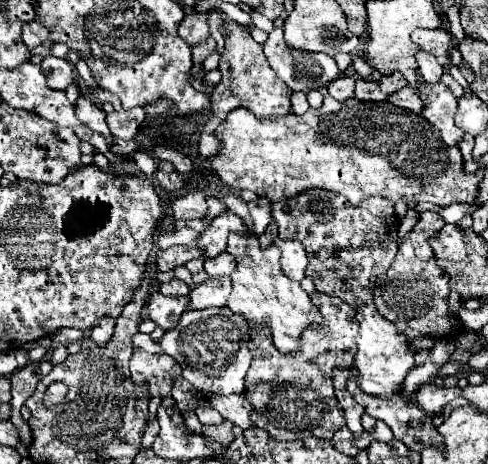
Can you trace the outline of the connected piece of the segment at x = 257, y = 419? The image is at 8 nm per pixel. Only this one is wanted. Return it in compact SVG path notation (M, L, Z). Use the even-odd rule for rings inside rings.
M318 291L312 293L312 303L320 309L320 313L324 317L324 325L314 327L310 331L306 329L304 331L304 345L296 353L290 353L290 355L278 353L270 341L268 329L250 329L250 337L252 337L250 351L252 351L254 359L252 359L250 371L246 375L246 399L256 409L250 417L252 417L252 423L256 427L268 431L268 435L276 441L290 441L290 439L302 439L302 437L330 439L338 429L342 429L346 425L346 419L344 419L344 415L338 407L336 395L334 395L332 373L338 367L342 367L342 369L352 367L354 351L356 351L354 335L358 335L356 311L348 303L344 303L342 299L336 299L336 297L318 293Z

